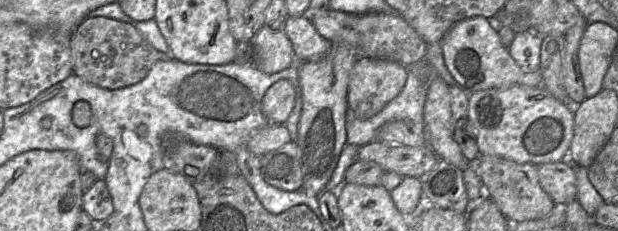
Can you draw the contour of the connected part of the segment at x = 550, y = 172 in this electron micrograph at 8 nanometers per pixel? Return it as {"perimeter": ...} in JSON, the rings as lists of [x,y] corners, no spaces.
{"perimeter":[[[560,160],[537,168],[540,185],[554,203],[566,204],[577,199],[576,176],[570,162]]]}

